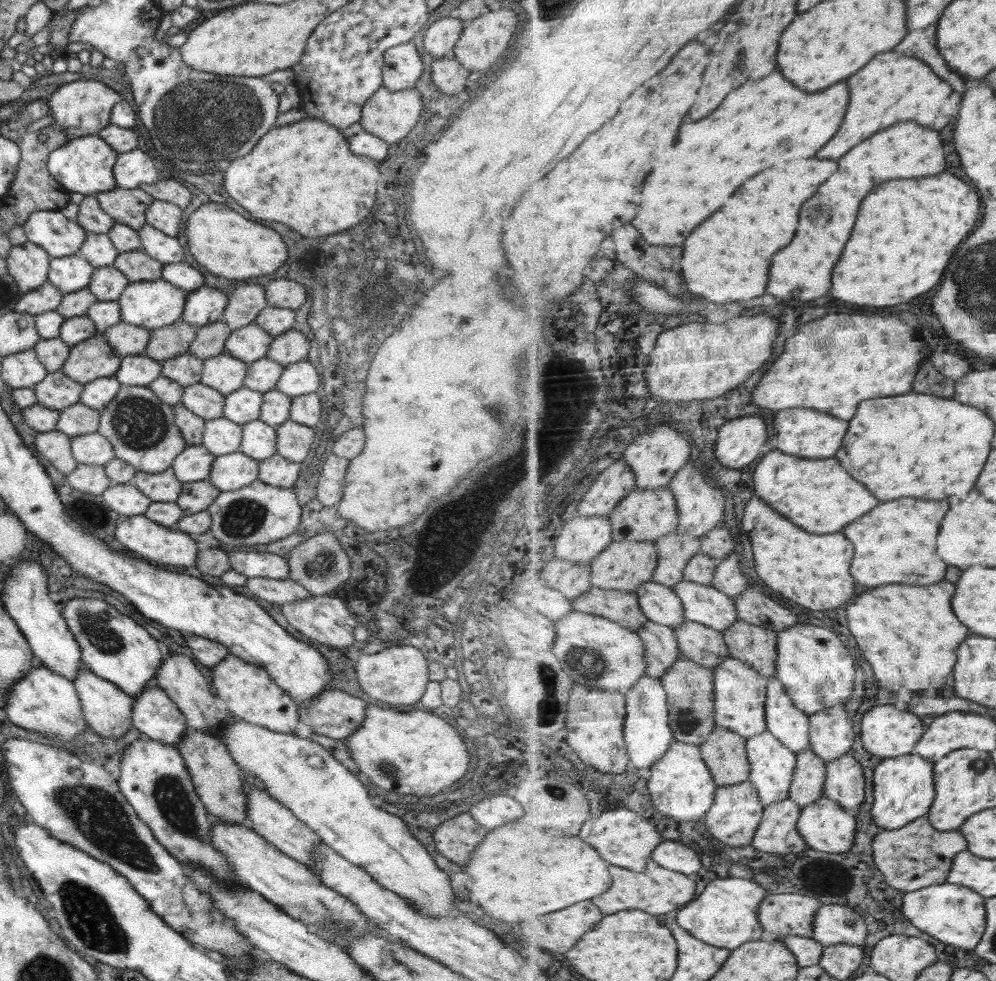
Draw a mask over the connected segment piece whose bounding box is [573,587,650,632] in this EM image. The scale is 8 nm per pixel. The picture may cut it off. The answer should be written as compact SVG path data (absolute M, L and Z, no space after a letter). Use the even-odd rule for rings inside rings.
M592 587L573 600L573 607L611 618L636 632L650 621L642 610L639 594L627 590Z

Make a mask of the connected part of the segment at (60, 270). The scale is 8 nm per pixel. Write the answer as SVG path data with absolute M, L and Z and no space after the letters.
M79 254L60 258L51 258L47 280L60 289L60 292L71 293L87 288L95 267Z

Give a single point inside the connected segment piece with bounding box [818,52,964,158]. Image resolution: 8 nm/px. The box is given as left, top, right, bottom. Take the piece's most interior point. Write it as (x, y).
(893, 88)

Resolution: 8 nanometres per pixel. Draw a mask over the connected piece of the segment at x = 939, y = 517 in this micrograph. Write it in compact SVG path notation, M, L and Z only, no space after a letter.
M902 498L878 506L870 516L850 524L846 534L854 544L858 544L858 556L854 560L854 576L866 586L884 586L884 584L918 584L932 586L946 580L948 564L938 558L938 536L944 524L944 518L950 512L950 502L928 502Z

